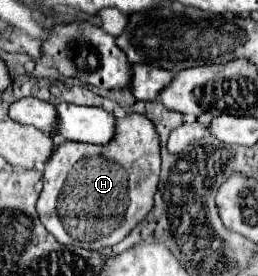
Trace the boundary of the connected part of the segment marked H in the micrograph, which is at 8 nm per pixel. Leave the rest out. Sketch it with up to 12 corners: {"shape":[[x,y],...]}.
{"shape":[[117,119],[105,145],[45,163],[39,219],[113,247],[153,209],[159,135]]}

